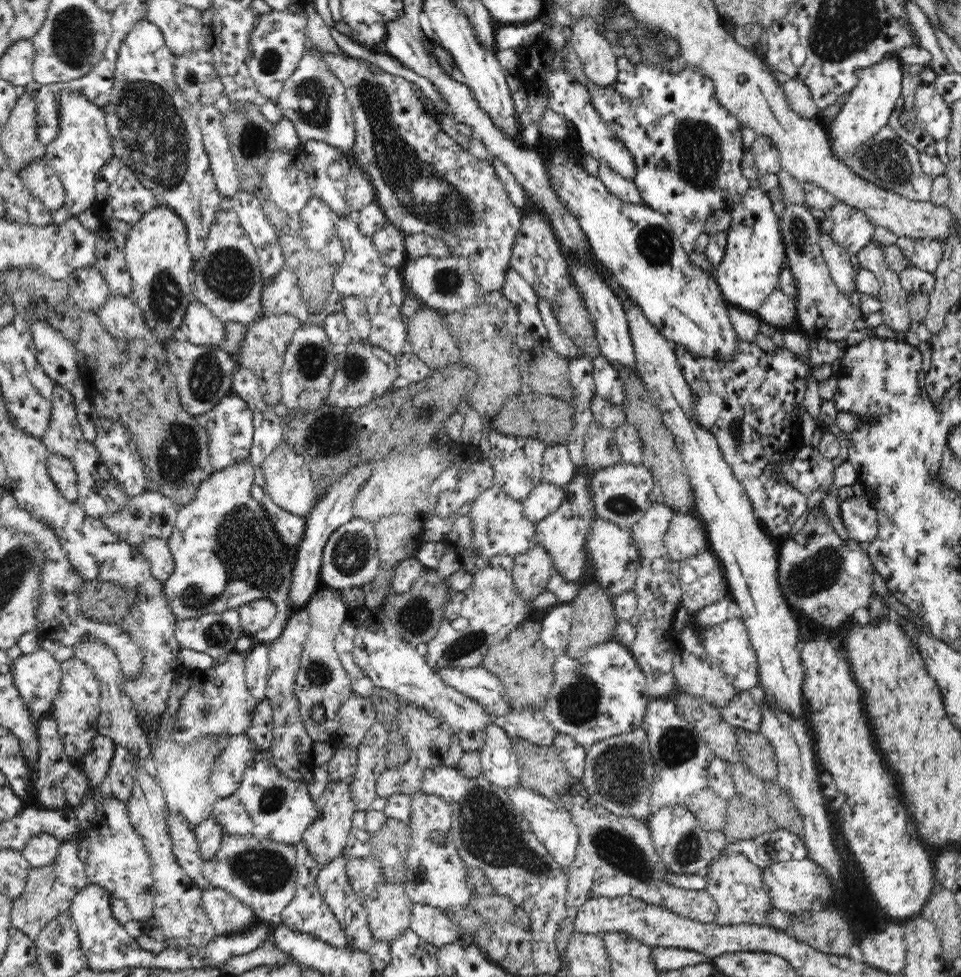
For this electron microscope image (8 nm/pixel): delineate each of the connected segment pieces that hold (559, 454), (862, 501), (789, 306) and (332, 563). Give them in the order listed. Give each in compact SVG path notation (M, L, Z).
M548 445L544 451L541 471L543 482L565 487L576 474L567 445Z
M866 494L850 496L840 501L840 517L847 536L862 544L869 544L877 534L877 513Z
M776 288L757 310L758 318L774 328L785 329L797 320L796 300Z
M354 516L342 526L330 532L328 540L324 542L322 550L322 564L318 570L319 582L323 588L334 589L342 594L344 591L374 580L377 572L381 570L380 560L376 554L376 534L370 521Z

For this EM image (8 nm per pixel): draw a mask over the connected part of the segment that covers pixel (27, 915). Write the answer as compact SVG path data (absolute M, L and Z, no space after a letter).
M77 840L64 842L59 846L56 860L46 868L30 870L27 876L24 894L14 901L11 911L11 927L22 931L33 941L55 917L65 914L74 897L91 885L85 874L85 864L77 856Z

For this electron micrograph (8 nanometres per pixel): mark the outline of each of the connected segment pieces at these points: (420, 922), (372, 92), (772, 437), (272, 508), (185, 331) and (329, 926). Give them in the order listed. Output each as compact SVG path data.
M413 904L409 929L437 949L464 933L444 912L426 904Z
M341 50L322 53L328 68L341 80L354 115L354 148L351 160L358 164L372 181L375 198L386 218L405 235L424 232L442 239L449 246L450 254L468 256L471 271L486 292L500 292L504 272L511 266L512 242L520 230L522 213L508 199L502 181L496 177L489 160L479 160L470 150L464 151L454 139L440 129L434 116L424 108L412 93L410 81L402 75L380 71L375 65L350 57Z
M820 339L814 341L810 345L808 364L806 364L786 348L777 347L773 353L768 353L757 344L740 340L734 360L708 359L707 356L691 353L686 347L676 346L677 364L692 390L693 418L703 428L710 429L714 434L725 461L731 466L734 476L745 488L755 516L773 539L785 538L792 530L796 520L808 511L808 506L807 495L794 489L790 483L784 483L784 481L778 481L778 478L772 477L772 473L770 473L772 462L794 458L794 455L804 447L802 438L800 438L800 420L797 408L805 398L809 368L813 367L814 370L819 365L835 367L842 360L846 347L845 340L832 342Z
M267 494L263 497L260 504L265 509L267 518L270 519L280 540L284 540L286 544L299 544L305 533L306 518L283 510L274 504Z
M192 301L186 308L178 331L186 340L195 345L214 345L218 347L224 340L223 322L209 311L201 302Z
M298 842L295 846L297 855L297 884L296 896L291 900L291 904L282 912L281 923L294 931L307 932L317 936L320 940L335 946L336 948L346 947L349 942L347 934L338 923L335 915L330 912L329 907L318 891L316 880L323 865L320 865L306 849L304 842Z

